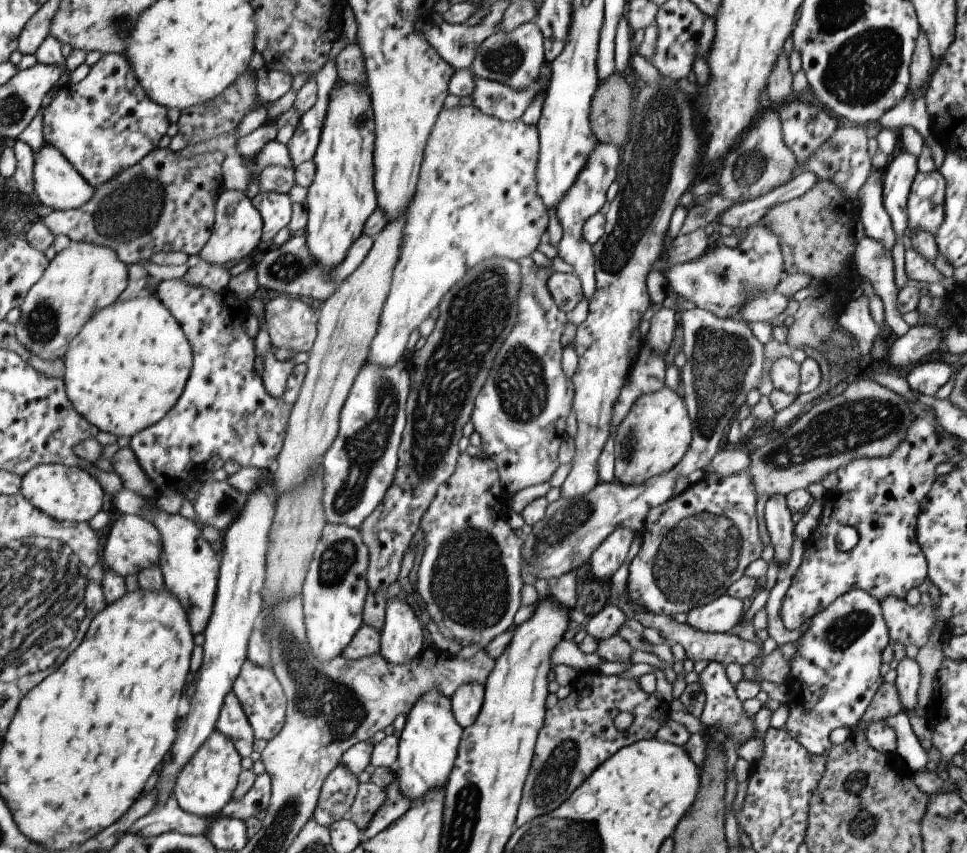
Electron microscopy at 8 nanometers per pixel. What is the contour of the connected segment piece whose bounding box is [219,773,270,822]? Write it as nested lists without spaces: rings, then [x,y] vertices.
[[[265,774],[256,775],[252,787],[239,801],[229,801],[219,812],[219,815],[245,821],[249,816],[255,816],[258,811],[266,808],[270,797],[270,778]]]

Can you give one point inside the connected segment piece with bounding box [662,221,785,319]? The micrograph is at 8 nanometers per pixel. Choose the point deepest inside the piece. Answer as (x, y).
(721, 280)

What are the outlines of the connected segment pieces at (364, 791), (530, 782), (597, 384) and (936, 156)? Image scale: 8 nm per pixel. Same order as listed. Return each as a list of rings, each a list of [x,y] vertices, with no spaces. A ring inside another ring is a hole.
[[[368,781],[358,783],[358,787],[348,810],[348,818],[361,831],[366,828],[375,811],[386,799],[384,789]]]
[[[592,670],[584,672],[582,676],[589,681],[585,682],[587,683],[585,688],[576,690],[570,684],[571,691],[567,697],[559,699],[552,708],[544,712],[543,724],[536,734],[533,760],[530,762],[527,778],[522,786],[523,794],[521,794],[515,826],[521,826],[535,816],[555,810],[604,760],[621,747],[626,747],[635,741],[654,738],[656,730],[667,719],[667,704],[659,702],[653,694],[645,693],[637,685],[637,680],[622,678],[620,675],[597,674]],[[623,712],[632,714],[632,723],[625,730],[620,731],[614,725],[614,718]]]
[[[659,77],[651,82],[644,82],[640,89],[633,92],[627,140],[619,148],[620,163],[614,180],[619,186],[617,194],[609,203],[604,215],[604,233],[591,246],[594,256],[594,279],[596,289],[588,298],[588,311],[581,324],[576,326],[573,348],[578,356],[578,363],[570,377],[574,395],[572,411],[576,418],[573,463],[569,473],[560,486],[560,496],[571,498],[585,494],[598,482],[596,460],[610,434],[612,408],[618,399],[630,367],[635,364],[640,350],[645,346],[639,333],[639,318],[653,299],[648,296],[646,276],[653,268],[653,263],[662,254],[664,235],[672,212],[677,208],[677,199],[692,187],[695,178],[695,164],[699,158],[699,136],[693,126],[693,108],[683,90],[679,90],[677,81]]]
[[[909,88],[906,95],[887,112],[884,112],[877,122],[886,129],[898,132],[903,126],[912,126],[922,136],[923,146],[929,147],[930,156],[934,162],[934,168],[939,170],[944,159],[944,148],[933,136],[929,124],[929,115],[924,105],[924,93],[917,91],[912,93]]]

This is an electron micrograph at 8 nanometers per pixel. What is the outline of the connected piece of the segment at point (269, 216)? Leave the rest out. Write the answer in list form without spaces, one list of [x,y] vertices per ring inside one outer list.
[[[257,193],[250,199],[262,220],[260,240],[277,238],[278,232],[289,222],[292,204],[289,197],[279,193]]]

